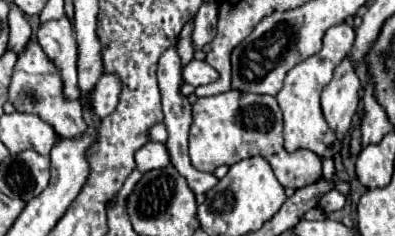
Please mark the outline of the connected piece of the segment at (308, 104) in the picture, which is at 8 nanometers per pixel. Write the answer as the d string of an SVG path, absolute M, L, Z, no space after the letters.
M347 22L331 26L323 36L323 48L287 72L283 88L275 98L283 112L283 136L285 136L285 148L289 152L297 148L309 148L317 156L335 156L337 152L341 152L343 144L333 138L327 122L323 120L319 96L323 86L331 80L335 66L339 66L341 60L347 56L353 44L353 38L355 38L355 32Z

